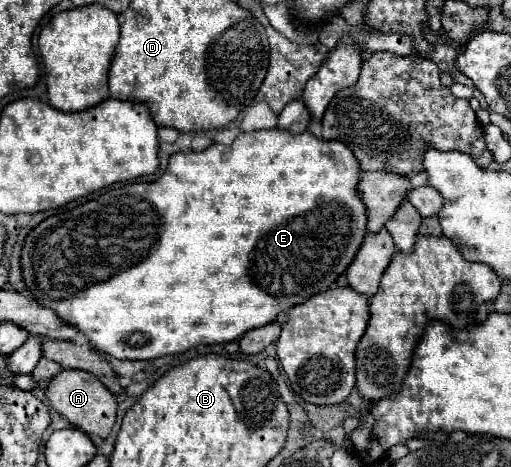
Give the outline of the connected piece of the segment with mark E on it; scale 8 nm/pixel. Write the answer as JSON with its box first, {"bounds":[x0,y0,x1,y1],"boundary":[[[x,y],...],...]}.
{"bounds":[23,128,367,360],"boundary":[[[279,128],[241,132],[231,146],[213,144],[203,152],[191,150],[187,154],[173,154],[167,172],[155,182],[139,182],[113,188],[95,200],[43,220],[23,244],[23,280],[35,302],[57,312],[63,322],[85,334],[97,350],[121,360],[151,360],[167,354],[181,354],[199,344],[233,342],[239,340],[245,332],[277,320],[277,316],[287,308],[303,304],[307,298],[325,292],[349,268],[363,244],[363,238],[367,236],[367,212],[365,204],[361,204],[361,196],[357,196],[357,180],[361,180],[361,168],[345,144],[335,140],[319,140],[311,132],[287,134]]]}

